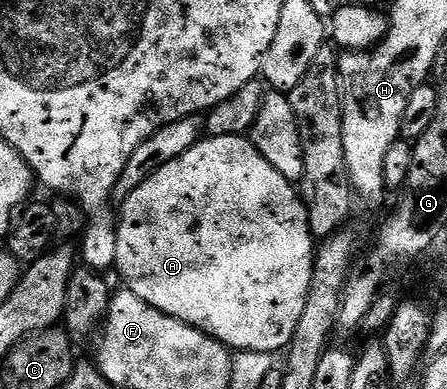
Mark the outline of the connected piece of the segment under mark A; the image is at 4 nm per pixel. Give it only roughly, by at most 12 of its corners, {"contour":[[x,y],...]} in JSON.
{"contour":[[206,136],[117,223],[124,288],[237,353],[288,350],[309,210]]}

